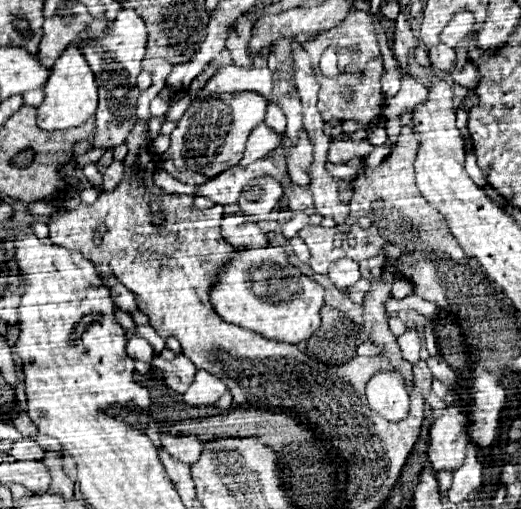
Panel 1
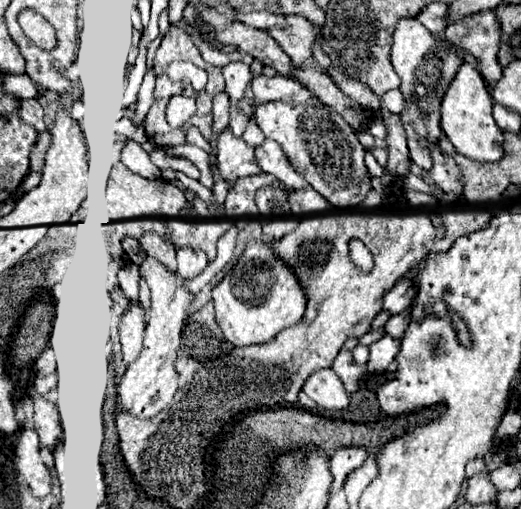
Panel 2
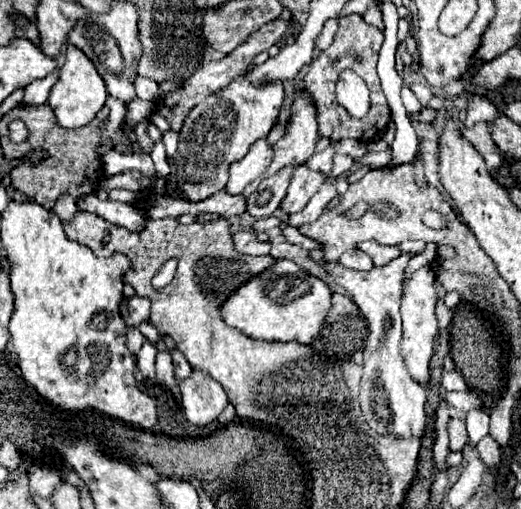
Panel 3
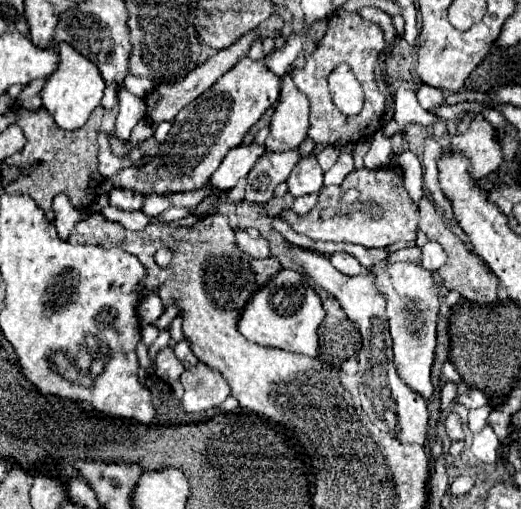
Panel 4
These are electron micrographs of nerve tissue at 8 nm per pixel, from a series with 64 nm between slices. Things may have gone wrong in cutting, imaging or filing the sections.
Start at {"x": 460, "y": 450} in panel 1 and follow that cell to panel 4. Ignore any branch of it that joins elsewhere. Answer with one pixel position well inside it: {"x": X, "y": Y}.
{"x": 453, "y": 424}

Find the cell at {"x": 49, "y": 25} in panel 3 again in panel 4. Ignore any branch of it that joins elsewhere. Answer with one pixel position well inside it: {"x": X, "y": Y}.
{"x": 44, "y": 8}

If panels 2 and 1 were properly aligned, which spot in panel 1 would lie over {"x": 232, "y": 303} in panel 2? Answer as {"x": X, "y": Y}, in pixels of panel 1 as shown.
{"x": 301, "y": 304}

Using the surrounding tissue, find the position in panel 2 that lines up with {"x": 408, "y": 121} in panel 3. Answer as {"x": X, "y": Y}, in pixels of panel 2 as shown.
{"x": 127, "y": 134}

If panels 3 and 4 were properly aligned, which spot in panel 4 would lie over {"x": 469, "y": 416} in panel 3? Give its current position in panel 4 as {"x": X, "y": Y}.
{"x": 465, "y": 414}

